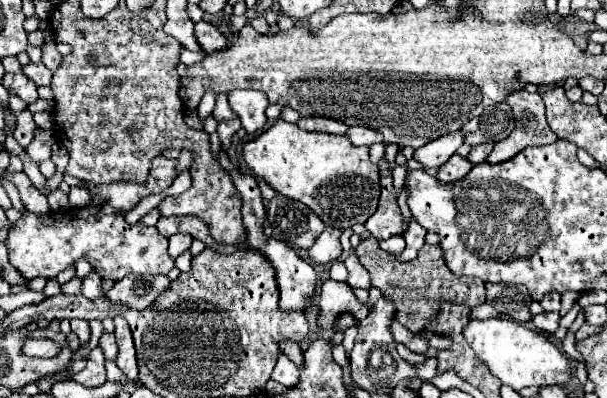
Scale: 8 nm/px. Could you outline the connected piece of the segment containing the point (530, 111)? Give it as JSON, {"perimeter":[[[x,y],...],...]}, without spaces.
{"perimeter":[[[525,89],[513,91],[507,95],[505,103],[513,109],[515,129],[505,141],[493,147],[487,163],[501,163],[529,145],[549,145],[559,139],[545,121],[545,105],[539,93],[529,93]]]}

